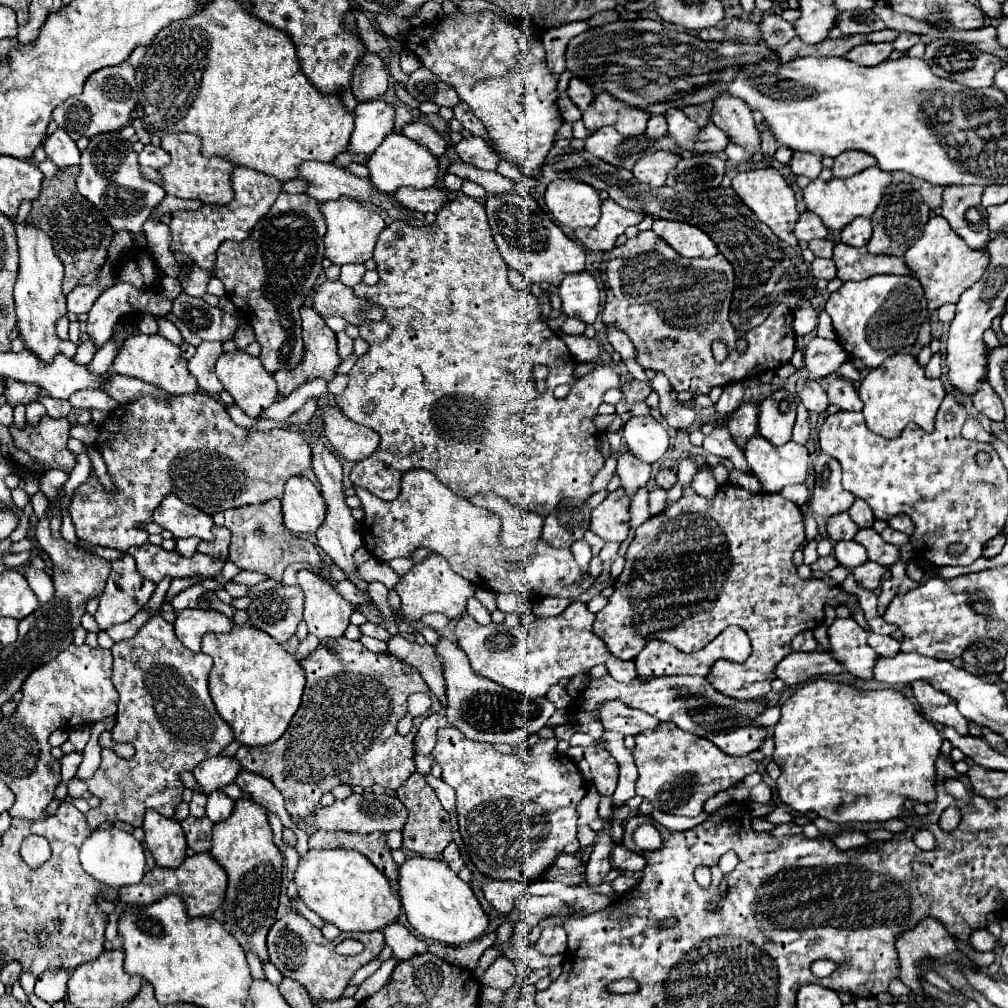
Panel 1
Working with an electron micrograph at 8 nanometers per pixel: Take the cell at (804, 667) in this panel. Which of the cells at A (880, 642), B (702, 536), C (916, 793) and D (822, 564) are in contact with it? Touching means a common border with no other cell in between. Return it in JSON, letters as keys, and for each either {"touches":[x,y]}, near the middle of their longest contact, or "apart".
{"A":"apart","B":{"touches":[778,663]},"C":{"touches":[800,685]},"D":"apart"}

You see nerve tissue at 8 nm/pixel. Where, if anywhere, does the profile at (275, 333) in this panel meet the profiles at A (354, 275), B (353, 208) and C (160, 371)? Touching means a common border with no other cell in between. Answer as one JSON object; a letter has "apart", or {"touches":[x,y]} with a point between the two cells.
{"A":"apart","B":{"touches":[326,229]},"C":"apart"}

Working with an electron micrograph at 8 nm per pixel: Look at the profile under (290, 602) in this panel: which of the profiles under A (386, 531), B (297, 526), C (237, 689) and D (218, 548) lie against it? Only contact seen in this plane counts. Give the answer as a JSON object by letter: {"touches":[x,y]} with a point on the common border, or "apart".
{"A":"apart","B":"apart","C":{"touches":[266,633]},"D":"apart"}

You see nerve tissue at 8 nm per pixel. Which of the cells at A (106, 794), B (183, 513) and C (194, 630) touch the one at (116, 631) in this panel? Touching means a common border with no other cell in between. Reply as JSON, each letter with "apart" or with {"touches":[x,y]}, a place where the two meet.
{"A":{"touches":[137,632]},"B":"apart","C":"apart"}

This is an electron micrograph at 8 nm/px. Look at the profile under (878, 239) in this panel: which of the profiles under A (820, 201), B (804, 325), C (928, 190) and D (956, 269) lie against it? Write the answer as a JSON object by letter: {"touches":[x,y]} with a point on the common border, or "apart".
{"A":{"touches":[883,194]},"B":"apart","C":{"touches":[920,194]},"D":{"touches":[918,237]}}

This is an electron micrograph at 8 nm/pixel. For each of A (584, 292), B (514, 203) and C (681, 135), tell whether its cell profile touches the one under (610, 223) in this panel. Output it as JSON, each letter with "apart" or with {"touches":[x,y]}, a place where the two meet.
{"A":"apart","B":{"touches":[581,244]},"C":"apart"}

